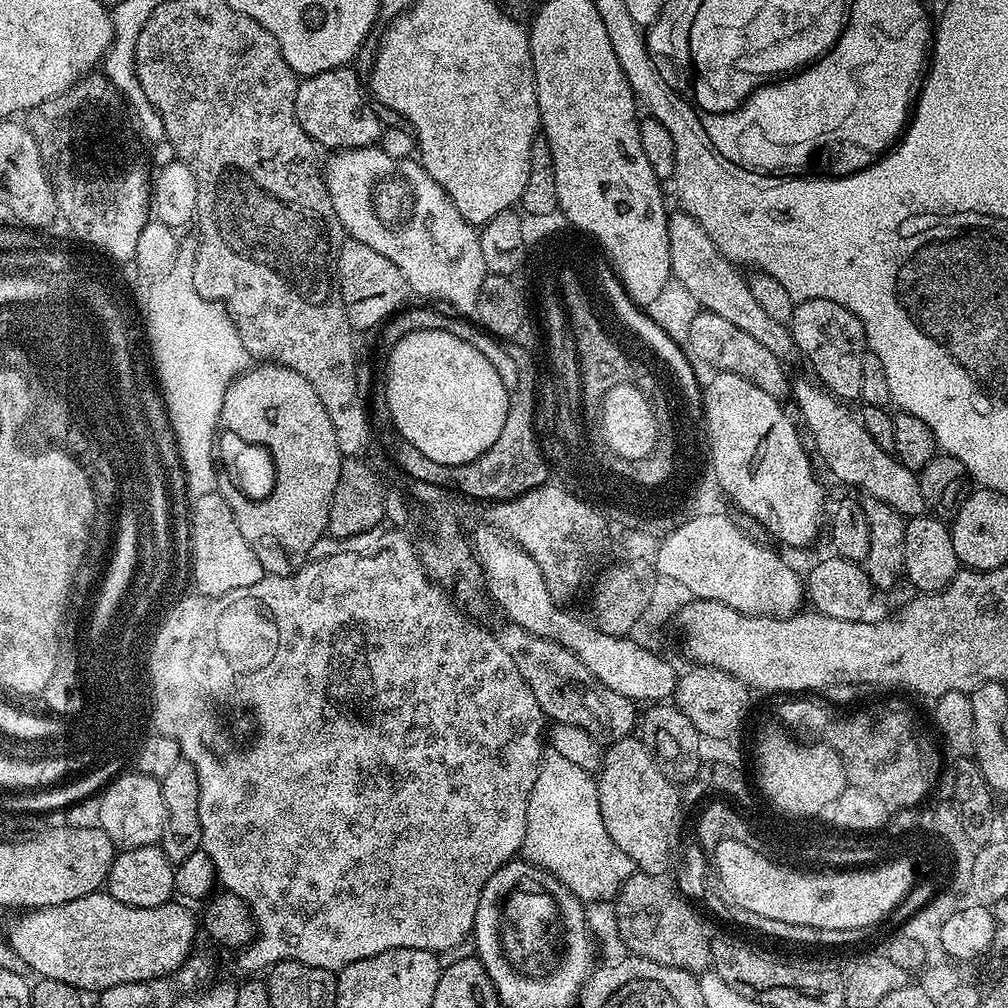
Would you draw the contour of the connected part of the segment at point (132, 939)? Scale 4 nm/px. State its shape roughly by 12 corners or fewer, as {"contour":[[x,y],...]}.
{"contour":[[107,891],[21,911],[6,943],[81,993],[171,977],[198,920]]}

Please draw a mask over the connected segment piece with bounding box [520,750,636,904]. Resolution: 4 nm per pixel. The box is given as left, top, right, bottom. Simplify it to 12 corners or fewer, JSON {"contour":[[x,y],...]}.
{"contour":[[553,750],[521,857],[585,903],[636,867],[606,834],[593,773]]}

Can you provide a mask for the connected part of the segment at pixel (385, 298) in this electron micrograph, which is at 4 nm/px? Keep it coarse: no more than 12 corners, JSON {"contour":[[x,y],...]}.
{"contour":[[351,238],[336,283],[353,329],[379,329],[410,289],[402,270]]}

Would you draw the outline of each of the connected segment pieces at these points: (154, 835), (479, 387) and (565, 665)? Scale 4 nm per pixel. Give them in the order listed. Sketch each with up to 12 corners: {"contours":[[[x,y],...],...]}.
{"contours":[[[117,775],[98,827],[117,849],[159,845],[166,798],[155,776]],[[414,330],[382,380],[400,437],[458,466],[506,418],[501,369]],[[494,628],[549,721],[604,746],[637,731],[637,705],[550,638]]]}

